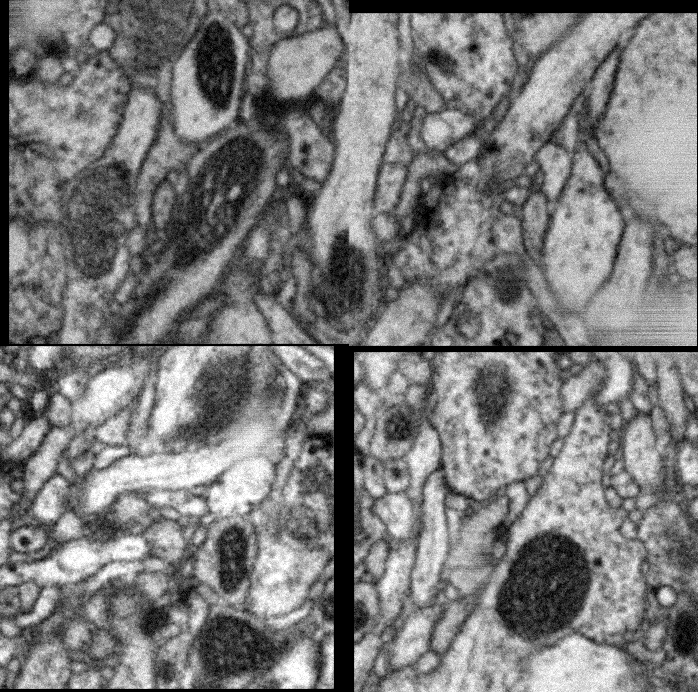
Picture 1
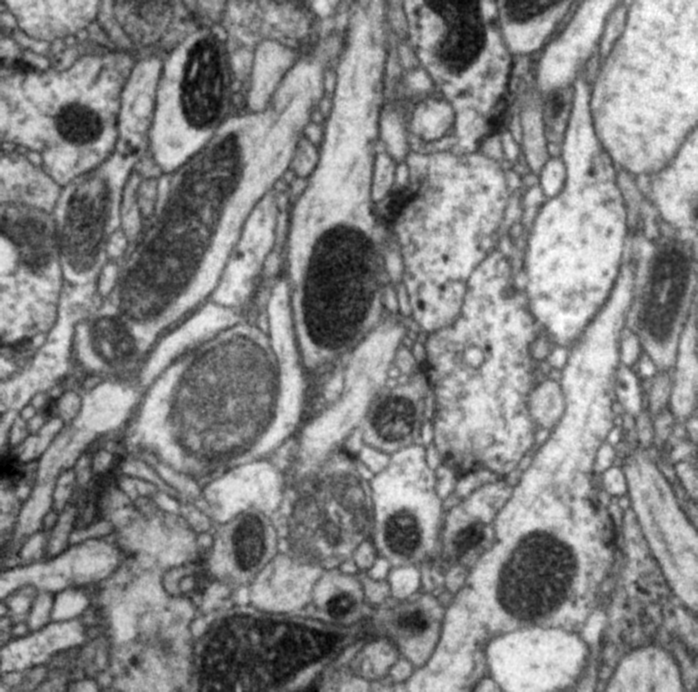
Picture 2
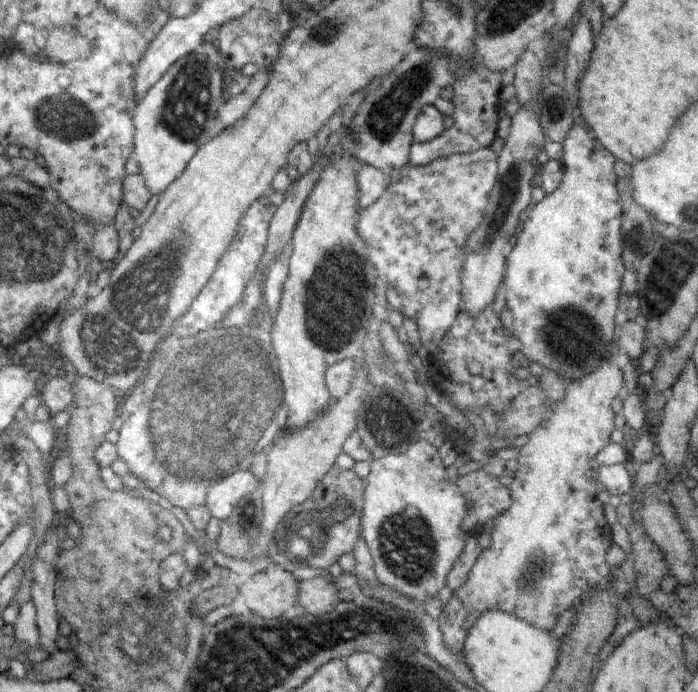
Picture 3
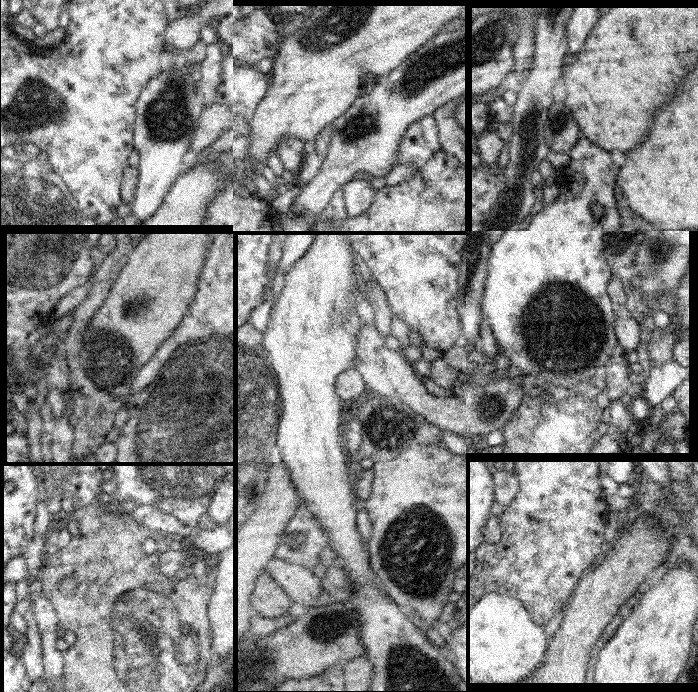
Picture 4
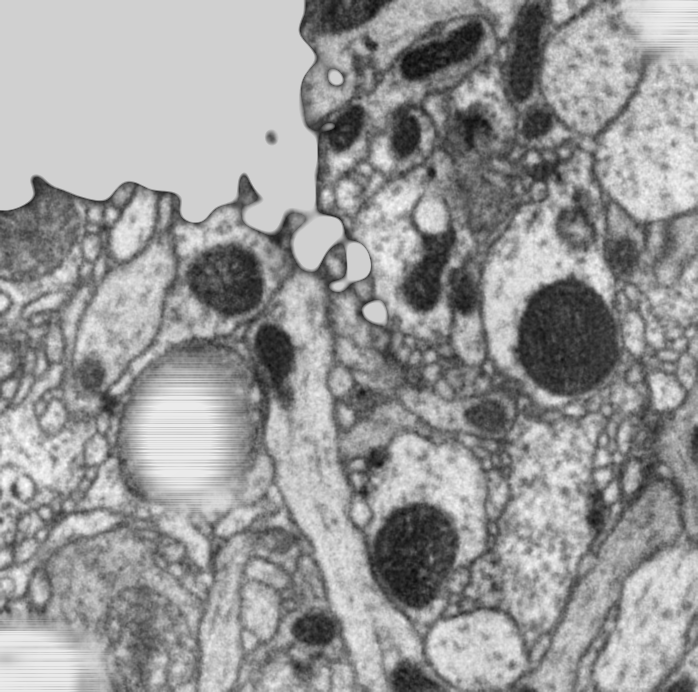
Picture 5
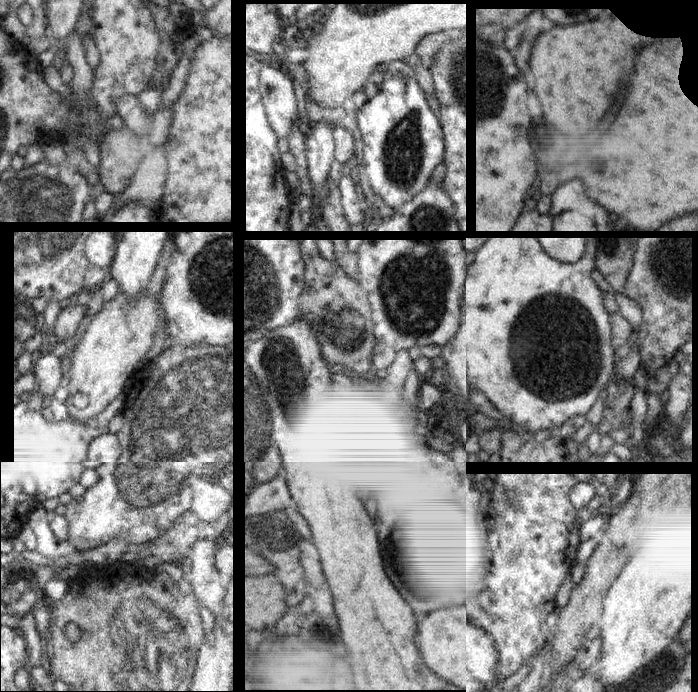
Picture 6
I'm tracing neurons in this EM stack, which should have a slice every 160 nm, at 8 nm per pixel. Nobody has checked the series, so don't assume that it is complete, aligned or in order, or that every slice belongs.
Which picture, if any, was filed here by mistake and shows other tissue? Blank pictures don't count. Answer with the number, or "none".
none

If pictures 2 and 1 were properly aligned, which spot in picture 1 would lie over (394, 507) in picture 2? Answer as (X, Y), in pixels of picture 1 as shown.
(399, 512)

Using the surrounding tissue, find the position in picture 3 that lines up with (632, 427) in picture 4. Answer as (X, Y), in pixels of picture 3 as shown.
(641, 436)

